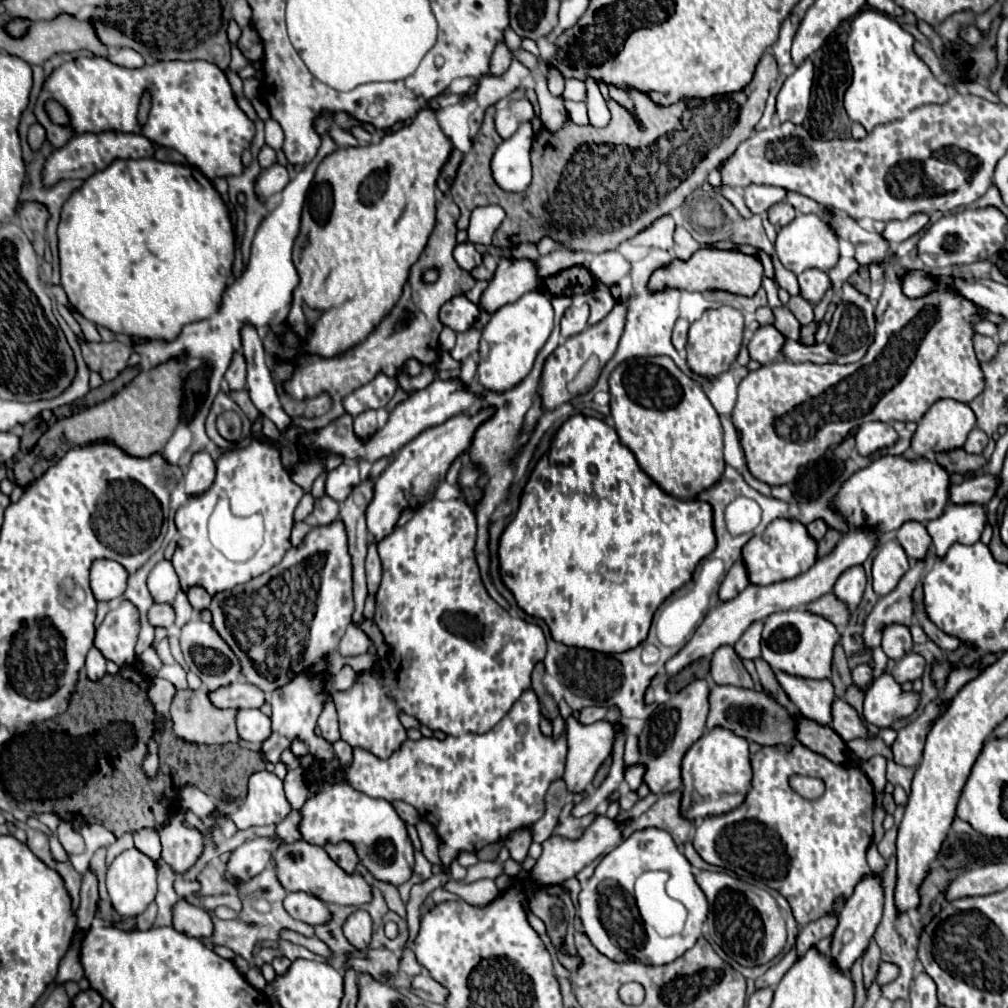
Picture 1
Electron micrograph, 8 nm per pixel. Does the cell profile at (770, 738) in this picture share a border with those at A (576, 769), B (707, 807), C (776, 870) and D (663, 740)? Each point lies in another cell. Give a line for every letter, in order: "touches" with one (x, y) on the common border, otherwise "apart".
A: apart
B: touches (730, 730)
C: touches (780, 745)
D: touches (708, 706)

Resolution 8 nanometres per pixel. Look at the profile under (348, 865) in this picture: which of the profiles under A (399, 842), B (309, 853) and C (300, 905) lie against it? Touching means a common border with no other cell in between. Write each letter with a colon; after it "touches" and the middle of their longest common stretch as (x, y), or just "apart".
A: touches (346, 842)
B: touches (337, 864)
C: apart

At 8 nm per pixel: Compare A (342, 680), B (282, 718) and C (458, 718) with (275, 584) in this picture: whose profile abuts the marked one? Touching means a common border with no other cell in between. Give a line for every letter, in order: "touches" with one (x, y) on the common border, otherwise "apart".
A: touches (333, 682)
B: touches (322, 689)
C: touches (336, 713)

